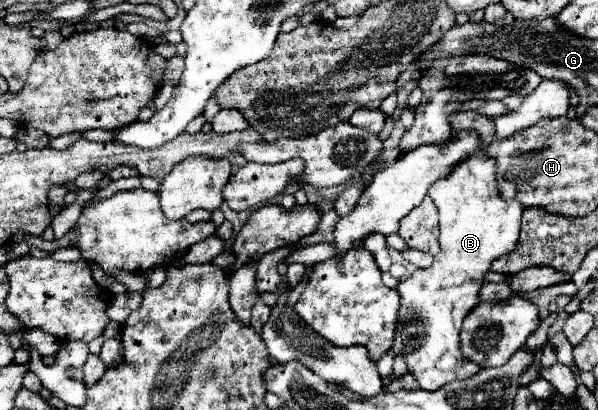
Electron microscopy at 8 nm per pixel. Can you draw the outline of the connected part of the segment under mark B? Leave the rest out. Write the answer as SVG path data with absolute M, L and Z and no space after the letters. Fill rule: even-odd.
M459 112L459 114L451 114L449 120L451 120L451 138L447 142L453 142L455 134L459 134L463 130L471 130L471 132L477 132L481 146L469 158L457 162L445 178L439 178L437 182L431 184L429 196L435 202L435 206L439 208L441 252L435 256L431 268L417 270L415 276L401 280L397 286L397 292L401 294L401 310L399 310L397 334L395 334L393 348L397 354L401 354L401 350L403 350L403 354L407 356L407 370L411 374L415 374L415 378L419 380L419 386L423 390L437 390L453 380L465 380L473 372L477 372L477 370L461 370L461 366L467 364L459 350L461 324L463 324L463 318L467 316L467 312L479 304L477 294L479 294L479 288L483 286L483 274L489 270L491 262L497 260L499 256L509 254L515 248L517 238L519 238L521 212L523 212L521 202L503 200L499 194L499 186L497 186L497 178L495 178L495 160L487 156L487 148L495 138L493 118L477 114L477 112ZM419 294L423 294L423 296L429 294L429 298L427 300L403 300L403 298L415 298Z

